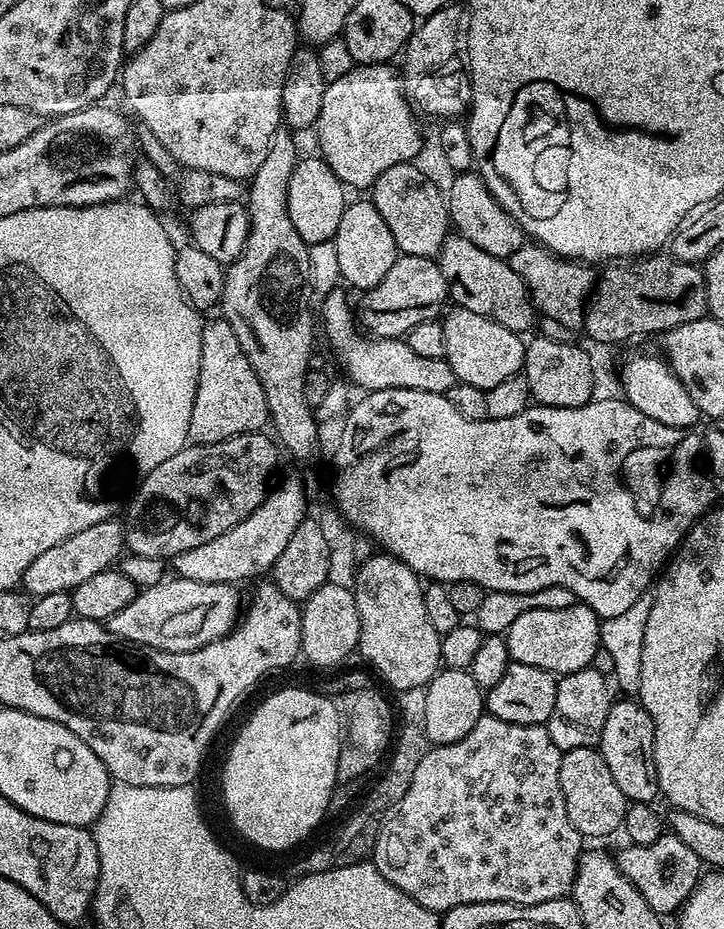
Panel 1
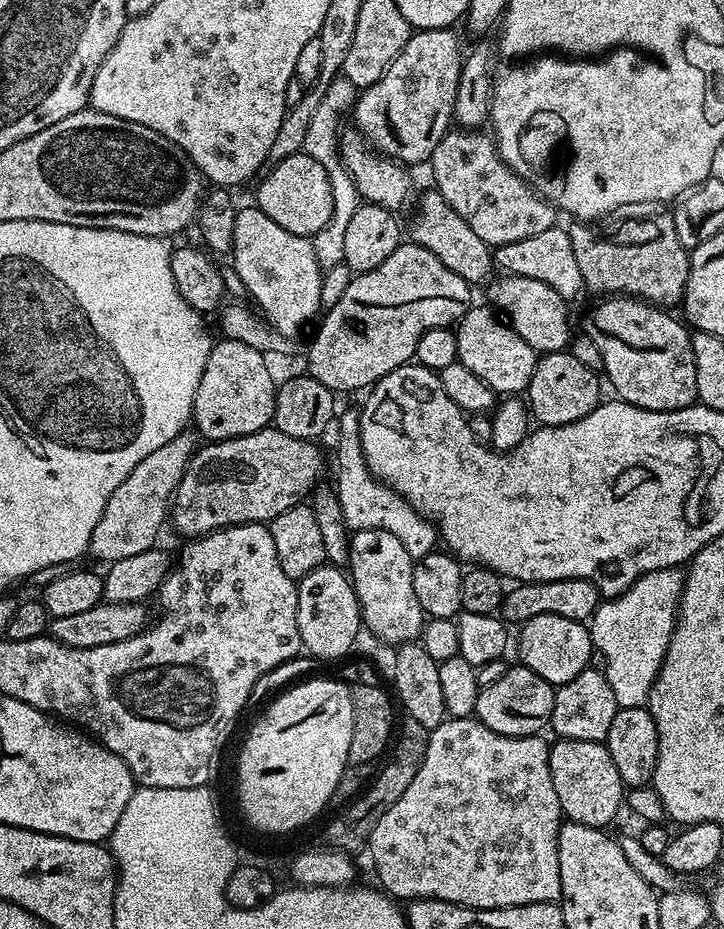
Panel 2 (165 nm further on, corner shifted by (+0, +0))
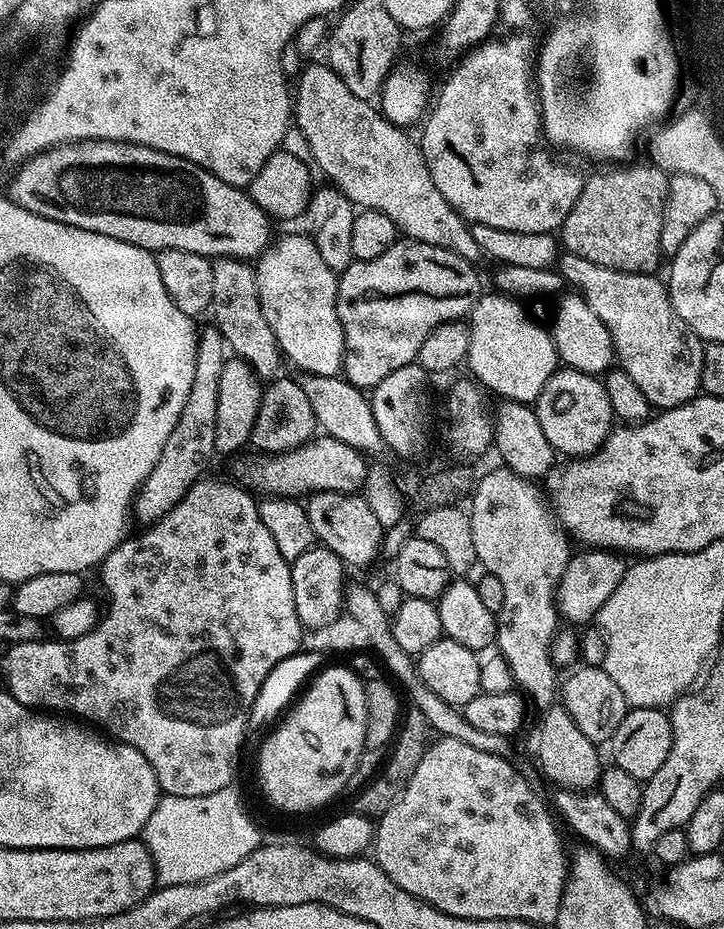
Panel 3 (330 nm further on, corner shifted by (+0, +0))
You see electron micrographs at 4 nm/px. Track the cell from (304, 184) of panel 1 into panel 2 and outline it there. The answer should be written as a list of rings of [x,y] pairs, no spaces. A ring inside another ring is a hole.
[[[304,151],[290,154],[290,158],[282,158],[282,162],[271,165],[259,180],[255,207],[260,208],[262,214],[266,214],[266,218],[274,218],[274,222],[278,222],[282,230],[290,230],[290,234],[310,238],[318,234],[318,230],[326,226],[330,214],[334,214],[330,178],[326,178],[326,170],[322,170],[321,164],[314,162],[314,158],[307,156]]]

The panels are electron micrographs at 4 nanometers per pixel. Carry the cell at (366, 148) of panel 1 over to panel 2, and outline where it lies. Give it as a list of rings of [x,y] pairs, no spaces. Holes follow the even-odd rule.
[[[425,28],[413,31],[412,37],[402,46],[402,54],[390,62],[390,70],[374,82],[374,86],[363,89],[354,105],[355,127],[365,140],[382,156],[398,160],[405,166],[427,165],[431,161],[438,142],[449,132],[453,123],[454,94],[458,94],[458,74],[464,65],[465,53],[460,52],[460,40],[452,28]]]

